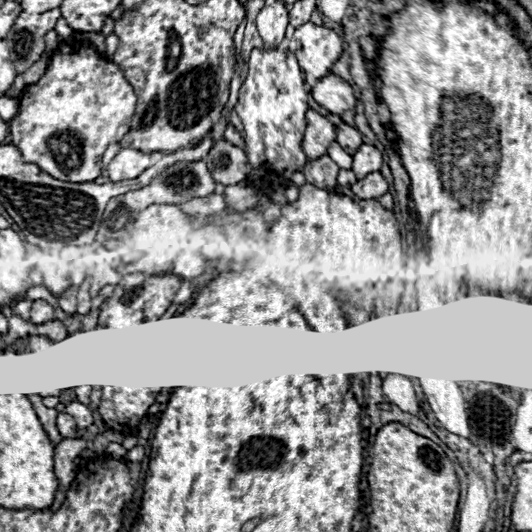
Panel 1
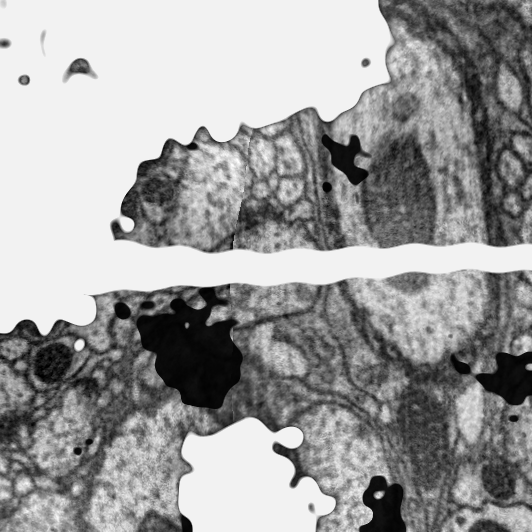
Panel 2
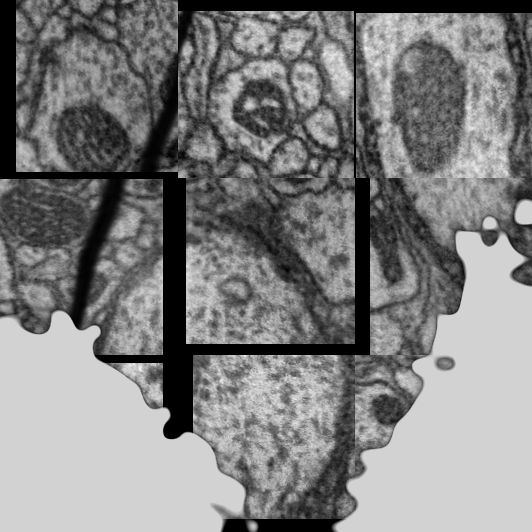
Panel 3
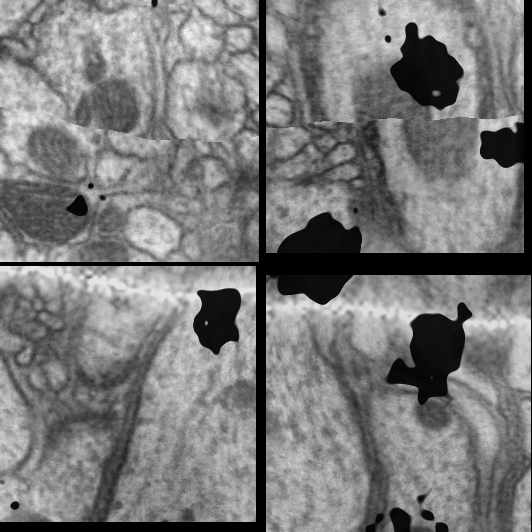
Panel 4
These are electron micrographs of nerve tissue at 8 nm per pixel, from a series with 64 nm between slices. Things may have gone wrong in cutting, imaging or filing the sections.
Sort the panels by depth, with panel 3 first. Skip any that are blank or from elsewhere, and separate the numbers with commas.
3, 4, 1, 2

